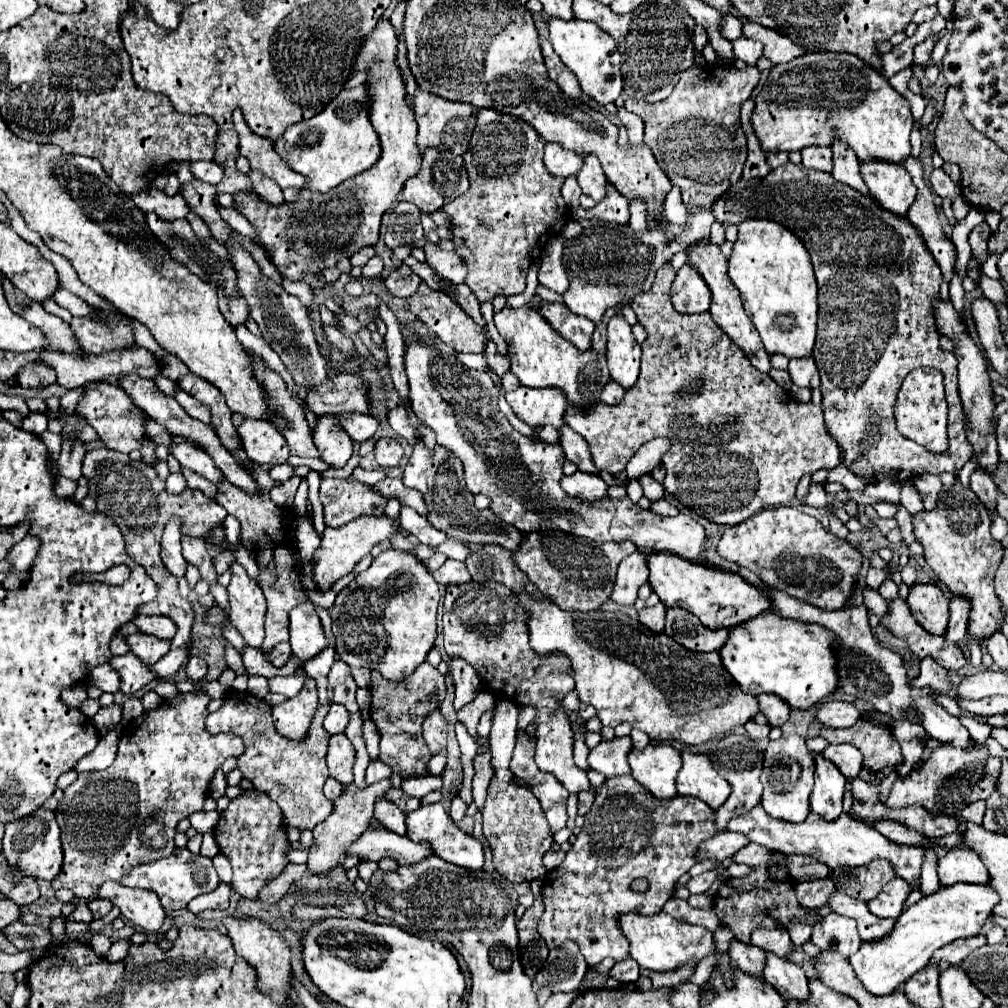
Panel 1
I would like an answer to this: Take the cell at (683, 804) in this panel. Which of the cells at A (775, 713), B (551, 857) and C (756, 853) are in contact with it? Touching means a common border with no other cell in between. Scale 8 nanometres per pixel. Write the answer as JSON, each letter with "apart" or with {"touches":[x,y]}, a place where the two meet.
{"A":"apart","B":{"touches":[559,864]},"C":"apart"}

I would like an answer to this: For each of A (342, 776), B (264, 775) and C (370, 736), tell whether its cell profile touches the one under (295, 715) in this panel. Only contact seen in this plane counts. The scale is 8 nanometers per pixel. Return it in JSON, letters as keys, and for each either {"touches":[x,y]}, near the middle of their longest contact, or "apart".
{"A":"apart","B":{"touches":[310,723]},"C":"apart"}

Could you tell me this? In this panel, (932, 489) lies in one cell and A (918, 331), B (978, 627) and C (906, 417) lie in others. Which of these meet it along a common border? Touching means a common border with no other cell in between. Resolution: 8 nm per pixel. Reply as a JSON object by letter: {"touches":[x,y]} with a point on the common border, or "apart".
{"A":{"touches":[925,473]},"B":{"touches":[933,506]},"C":"apart"}

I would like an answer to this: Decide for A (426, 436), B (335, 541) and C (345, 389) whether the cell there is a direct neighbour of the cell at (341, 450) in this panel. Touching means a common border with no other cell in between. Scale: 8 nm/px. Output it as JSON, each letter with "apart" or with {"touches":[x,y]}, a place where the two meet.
{"A":"apart","B":"apart","C":{"touches":[327,414]}}

